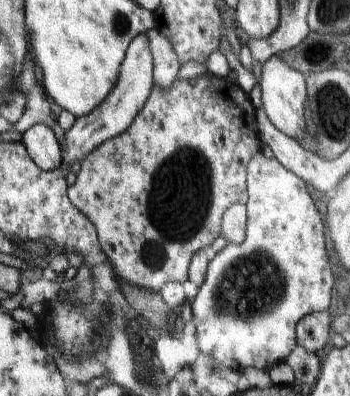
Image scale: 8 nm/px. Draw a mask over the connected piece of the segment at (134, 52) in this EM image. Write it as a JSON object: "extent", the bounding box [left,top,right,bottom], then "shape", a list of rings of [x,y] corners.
{"extent":[61,33,154,167],"shape":[[[147,33],[138,34],[127,47],[116,85],[107,95],[107,98],[89,114],[76,118],[73,126],[67,132],[64,132],[65,141],[61,145],[62,160],[65,160],[70,167],[73,160],[80,160],[81,162],[103,141],[120,135],[129,128],[154,88],[152,64],[149,37]]]}

